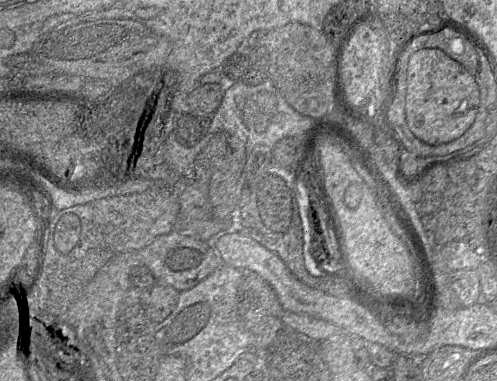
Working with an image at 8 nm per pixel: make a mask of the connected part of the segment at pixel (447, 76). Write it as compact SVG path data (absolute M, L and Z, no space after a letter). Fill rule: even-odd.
M421 49L411 55L407 69L406 122L423 143L438 146L464 135L476 119L479 97L475 75L440 49Z

